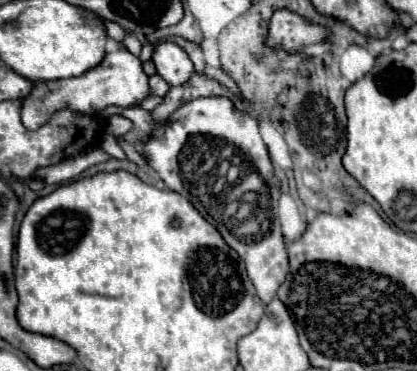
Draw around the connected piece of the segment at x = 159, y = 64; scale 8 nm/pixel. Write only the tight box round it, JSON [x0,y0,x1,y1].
[153,41,193,85]

